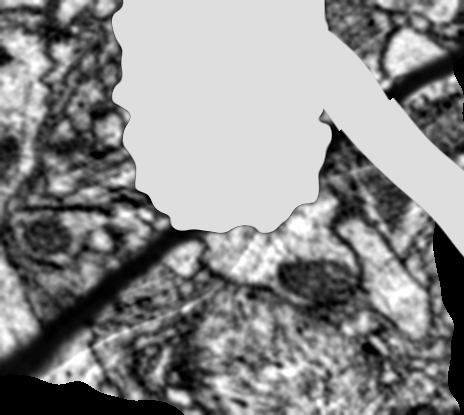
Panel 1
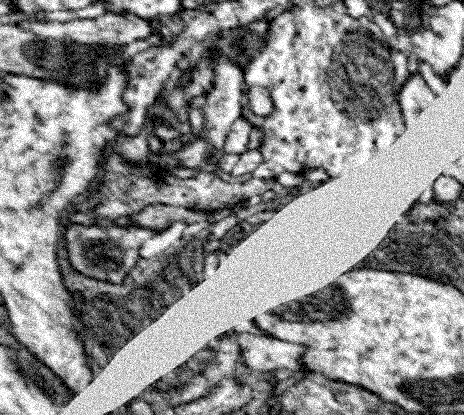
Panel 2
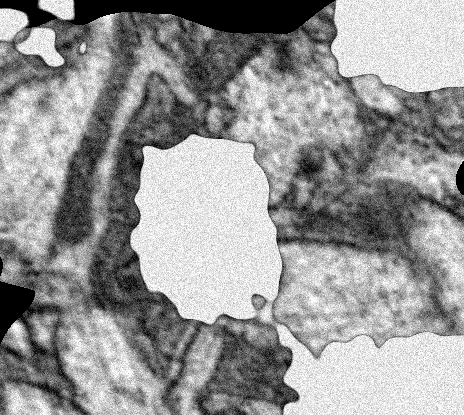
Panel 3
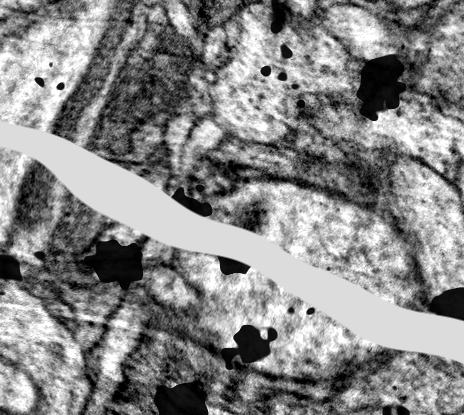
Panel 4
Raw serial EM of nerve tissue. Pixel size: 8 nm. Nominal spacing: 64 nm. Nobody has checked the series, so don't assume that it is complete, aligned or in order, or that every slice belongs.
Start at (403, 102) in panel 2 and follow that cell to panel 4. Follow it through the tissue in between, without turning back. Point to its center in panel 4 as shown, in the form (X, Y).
(367, 37)

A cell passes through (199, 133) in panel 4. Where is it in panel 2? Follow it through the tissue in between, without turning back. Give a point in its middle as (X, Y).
(249, 161)

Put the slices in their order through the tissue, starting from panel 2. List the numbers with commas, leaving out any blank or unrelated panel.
2, 1, 3, 4

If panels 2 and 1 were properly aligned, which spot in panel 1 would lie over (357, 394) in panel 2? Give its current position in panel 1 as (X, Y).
(259, 295)

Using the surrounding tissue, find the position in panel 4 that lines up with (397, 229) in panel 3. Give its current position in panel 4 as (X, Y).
(387, 187)

